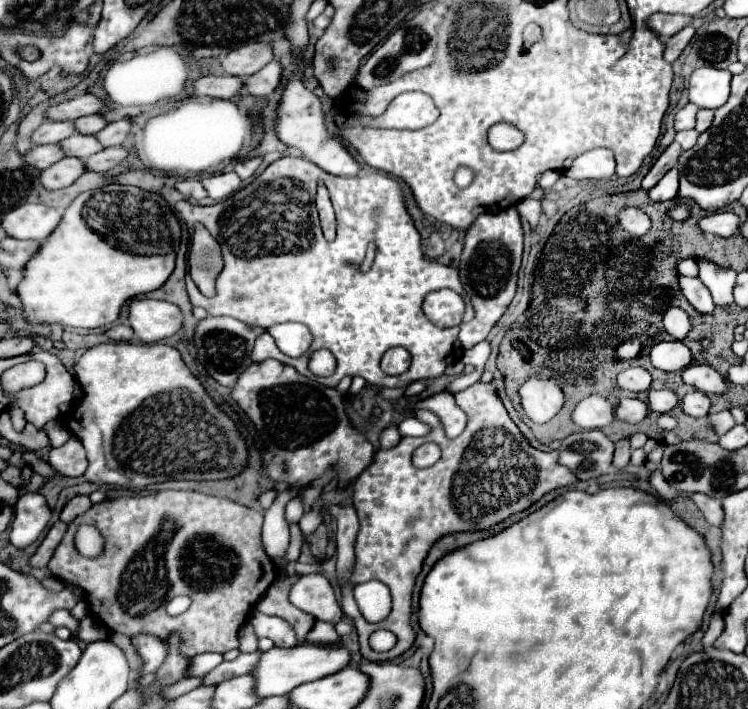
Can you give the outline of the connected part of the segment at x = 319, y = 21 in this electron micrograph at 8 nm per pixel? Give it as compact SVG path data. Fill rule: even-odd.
M328 4L327 7L325 7L325 11L323 11L321 13L321 15L319 15L319 17L317 17L317 19L315 19L315 21L312 21L312 26L313 29L311 29L311 33L310 34L310 40L311 41L315 41L315 44L318 40L318 37L323 35L323 31L325 31L325 29L327 29L327 25L329 25L329 23L331 23L331 19L333 19L333 14L335 13L335 9L333 8L332 5Z

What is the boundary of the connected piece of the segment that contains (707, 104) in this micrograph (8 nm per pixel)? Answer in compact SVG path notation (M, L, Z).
M713 67L695 69L689 77L689 101L699 109L719 109L729 97L731 73Z

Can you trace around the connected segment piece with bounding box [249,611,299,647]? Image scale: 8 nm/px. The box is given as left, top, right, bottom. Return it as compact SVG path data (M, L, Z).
M253 611L253 617L249 621L255 627L255 633L259 637L269 637L275 647L295 647L299 643L293 627L281 617L269 617L261 615L259 611Z

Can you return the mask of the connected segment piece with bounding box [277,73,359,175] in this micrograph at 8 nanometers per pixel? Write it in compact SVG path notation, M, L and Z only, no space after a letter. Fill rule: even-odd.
M297 73L285 87L279 109L277 109L277 137L289 145L295 147L303 153L305 159L313 161L319 165L323 171L333 173L333 175L357 175L359 173L359 163L351 157L351 153L343 147L343 143L331 135L325 127L325 113L321 109L321 101L317 95L309 89L305 89L301 81L301 73Z

